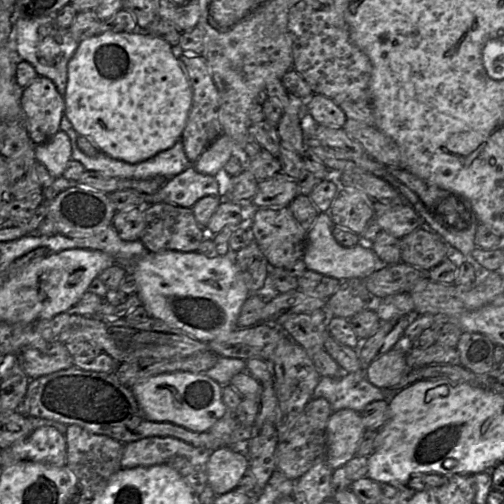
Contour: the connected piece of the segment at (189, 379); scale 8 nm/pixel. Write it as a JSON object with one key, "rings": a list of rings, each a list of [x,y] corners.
{"rings":[[[176,371],[159,374],[130,388],[144,416],[154,422],[169,422],[194,432],[207,432],[227,414],[222,385],[206,373]]]}

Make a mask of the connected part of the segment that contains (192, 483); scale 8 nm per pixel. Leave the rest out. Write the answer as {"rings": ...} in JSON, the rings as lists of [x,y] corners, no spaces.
{"rings":[[[146,437],[124,445],[121,467],[134,468],[167,464],[178,471],[192,489],[194,495],[199,497],[209,486],[207,464],[211,452],[208,449],[195,447],[174,437]]]}

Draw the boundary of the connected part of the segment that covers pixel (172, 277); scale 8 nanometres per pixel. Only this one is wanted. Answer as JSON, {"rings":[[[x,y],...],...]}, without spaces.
{"rings":[[[167,250],[159,253],[147,252],[144,256],[135,259],[131,263],[128,263],[126,266],[127,273],[132,274],[136,282],[137,285],[136,293],[140,297],[142,305],[146,308],[150,316],[165,322],[171,327],[181,329],[185,333],[190,334],[192,337],[202,342],[209,342],[215,340],[216,338],[222,335],[227,335],[235,328],[244,328],[237,326],[237,320],[240,314],[241,307],[248,298],[248,296],[250,295],[250,291],[244,281],[244,278],[242,277],[241,271],[239,270],[237,264],[232,258],[232,251],[230,251],[227,255],[224,256],[218,255],[216,257],[208,257],[198,251],[183,252]]]}

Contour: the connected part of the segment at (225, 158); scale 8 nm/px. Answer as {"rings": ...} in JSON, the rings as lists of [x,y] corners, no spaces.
{"rings":[[[225,134],[219,135],[193,163],[196,171],[216,176],[234,155],[234,141]]]}

